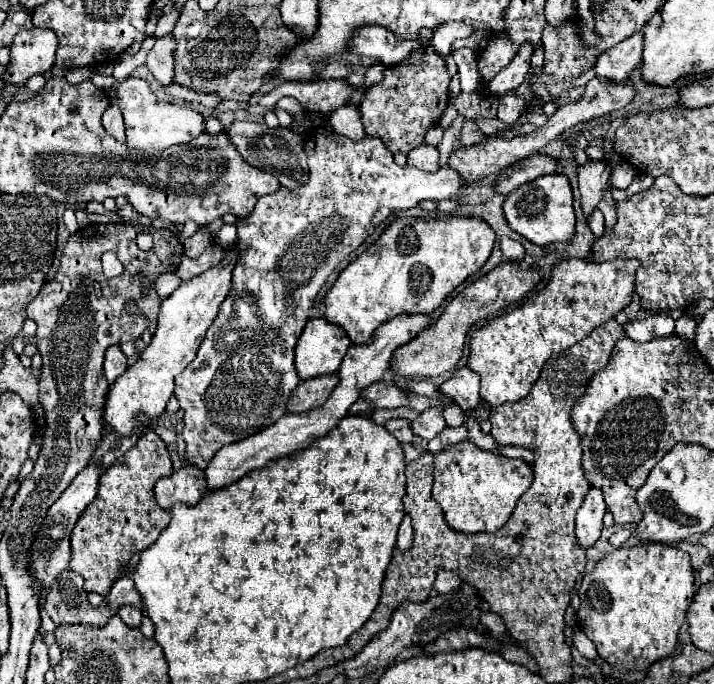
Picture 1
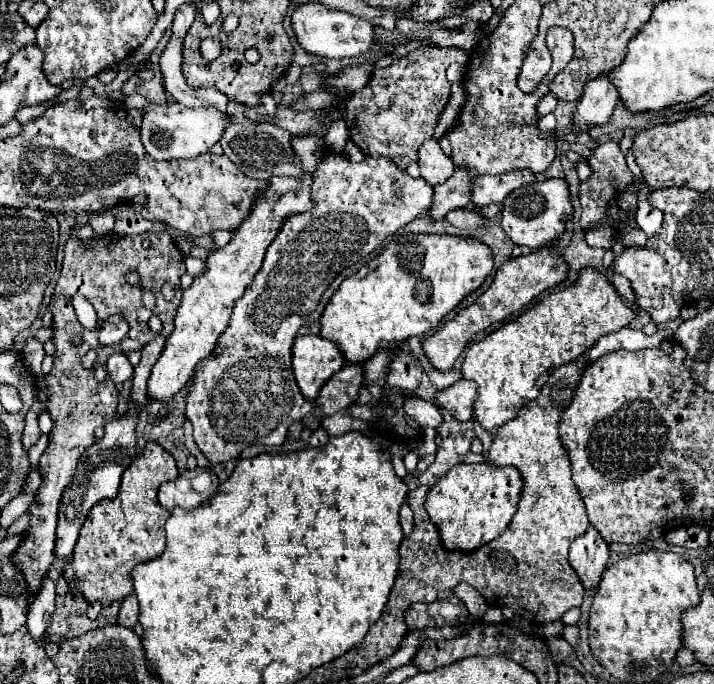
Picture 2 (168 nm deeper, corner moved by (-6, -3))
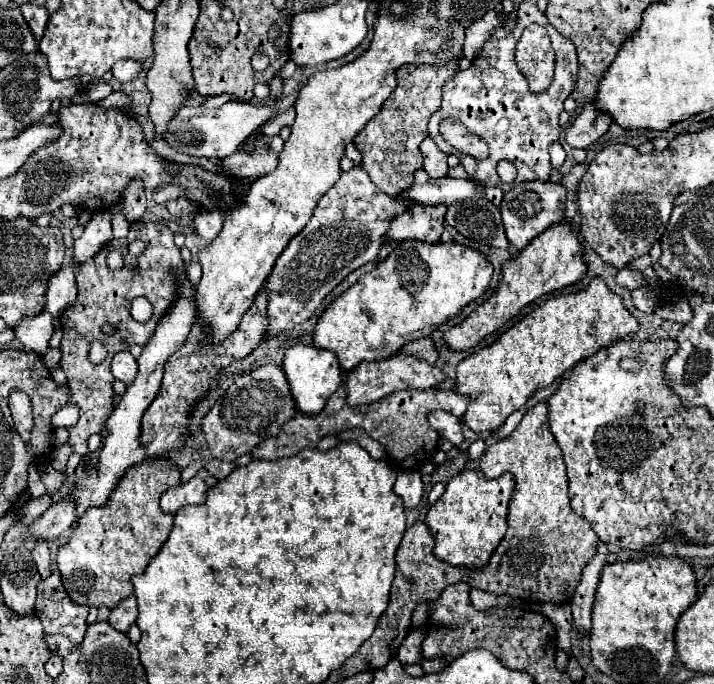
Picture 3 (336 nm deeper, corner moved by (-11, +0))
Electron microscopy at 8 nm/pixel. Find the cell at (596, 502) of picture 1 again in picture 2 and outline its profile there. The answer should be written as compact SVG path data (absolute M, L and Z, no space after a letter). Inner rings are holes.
M589 527L587 533L583 533L571 543L569 563L587 591L597 589L599 579L607 567L607 561L609 561L609 547L599 535L599 531L595 531L595 527Z

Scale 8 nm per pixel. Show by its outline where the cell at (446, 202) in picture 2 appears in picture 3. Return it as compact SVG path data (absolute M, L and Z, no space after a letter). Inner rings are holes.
M414 204L408 212L392 220L392 228L388 230L386 242L410 240L410 238L424 242L438 242L444 226L444 214L446 214L444 204L434 204L434 206Z

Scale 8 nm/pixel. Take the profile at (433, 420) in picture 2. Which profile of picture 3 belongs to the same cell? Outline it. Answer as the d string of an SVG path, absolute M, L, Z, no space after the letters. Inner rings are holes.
M434 410L428 414L430 426L440 434L440 438L450 440L452 444L462 442L462 430L460 430L460 420L444 410Z

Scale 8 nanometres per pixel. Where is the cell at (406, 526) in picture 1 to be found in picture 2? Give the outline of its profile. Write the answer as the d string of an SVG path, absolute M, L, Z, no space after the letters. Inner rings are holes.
M403 503L401 511L399 511L399 519L401 519L401 527L403 527L403 533L409 535L413 531L413 511L409 509L407 503Z

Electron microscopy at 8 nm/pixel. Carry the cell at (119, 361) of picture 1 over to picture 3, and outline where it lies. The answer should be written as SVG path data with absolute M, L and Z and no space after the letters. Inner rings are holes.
M128 350L114 354L114 358L112 358L112 374L114 374L116 380L120 380L124 384L130 384L134 380L136 372L138 372L136 358Z

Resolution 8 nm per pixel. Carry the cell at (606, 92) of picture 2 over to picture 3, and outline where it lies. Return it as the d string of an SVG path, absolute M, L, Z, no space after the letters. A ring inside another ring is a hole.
M586 102L582 106L582 112L566 128L566 142L572 148L588 148L608 130L610 124L612 116L608 112L600 112L596 108L596 102Z

